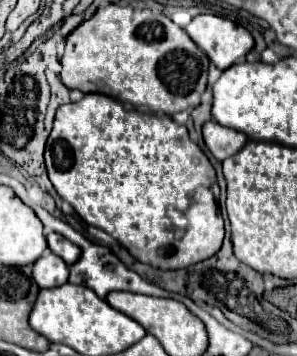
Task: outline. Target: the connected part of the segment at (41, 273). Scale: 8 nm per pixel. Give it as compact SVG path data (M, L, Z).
M44 252L32 266L32 276L40 288L54 288L68 282L68 266L52 252Z

